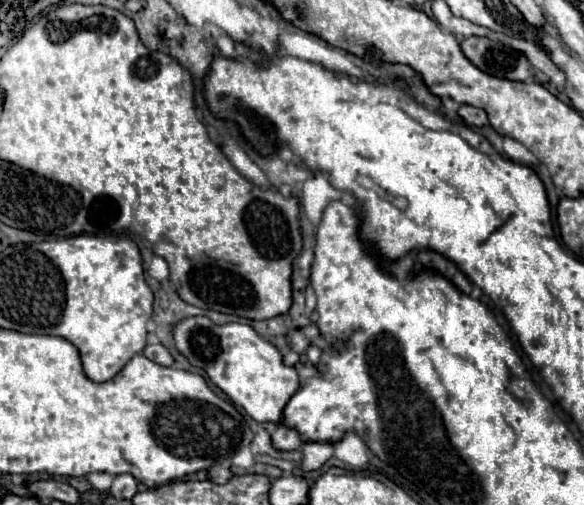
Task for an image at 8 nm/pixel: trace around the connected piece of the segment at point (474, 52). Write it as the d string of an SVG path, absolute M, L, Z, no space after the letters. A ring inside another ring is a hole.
M470 36L462 40L460 46L466 58L486 74L520 82L530 78L528 58L508 44L500 44L482 36Z

